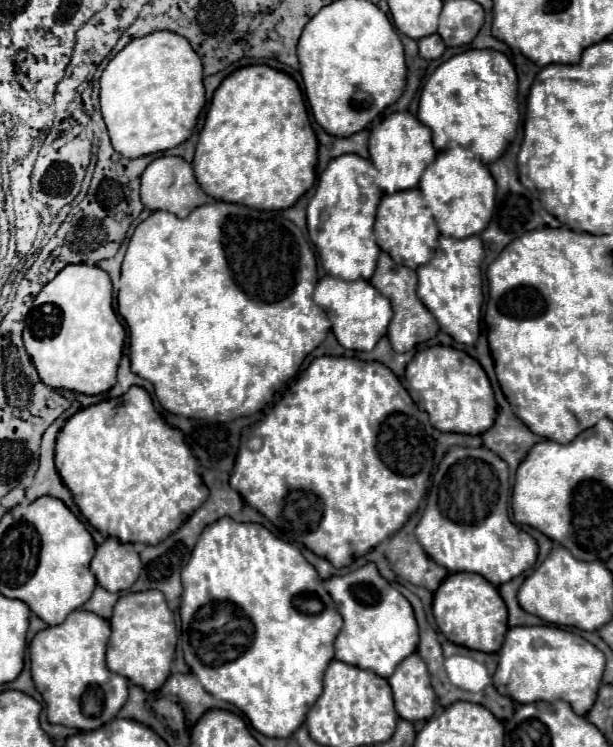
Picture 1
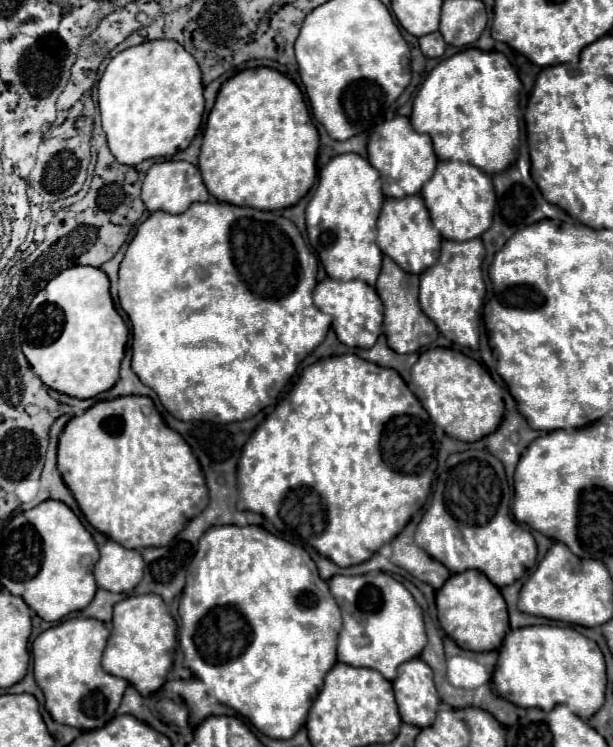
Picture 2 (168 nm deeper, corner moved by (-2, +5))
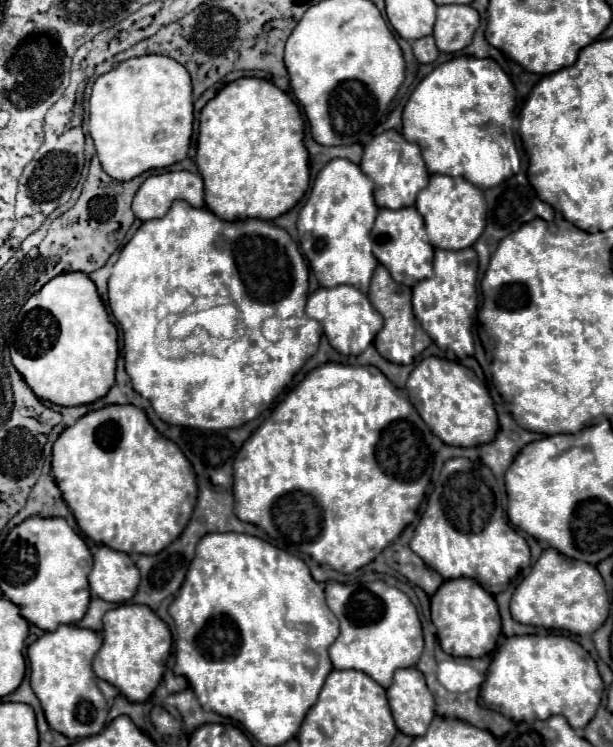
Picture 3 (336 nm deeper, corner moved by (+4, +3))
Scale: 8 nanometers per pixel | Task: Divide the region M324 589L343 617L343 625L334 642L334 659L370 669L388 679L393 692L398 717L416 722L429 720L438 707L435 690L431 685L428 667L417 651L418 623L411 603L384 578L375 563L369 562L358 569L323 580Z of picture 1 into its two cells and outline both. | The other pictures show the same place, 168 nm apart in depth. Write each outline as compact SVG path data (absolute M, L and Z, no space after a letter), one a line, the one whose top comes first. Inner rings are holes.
M375 563L323 580L324 589L343 617L343 625L334 642L334 659L370 669L388 679L405 656L417 651L418 623L411 603L384 578Z
M417 652L405 656L397 664L393 675L388 677L388 683L398 717L416 722L436 715L433 711L433 707L438 707L436 693L431 685L428 667Z

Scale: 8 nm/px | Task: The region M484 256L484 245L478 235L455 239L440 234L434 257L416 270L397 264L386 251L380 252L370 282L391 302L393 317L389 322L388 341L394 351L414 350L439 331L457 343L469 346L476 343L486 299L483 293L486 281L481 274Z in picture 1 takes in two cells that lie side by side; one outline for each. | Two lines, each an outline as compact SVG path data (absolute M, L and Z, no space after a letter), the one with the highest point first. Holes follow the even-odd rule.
M443 234L439 236L437 250L434 257L428 263L417 267L418 275L417 295L425 307L429 309L432 315L437 319L440 331L450 335L457 343L473 345L477 341L480 332L480 320L482 319L486 296L483 293L483 287L486 286L485 278L482 276L481 264L484 261L484 245L478 235L470 235L463 239L455 239Z
M382 251L370 282L391 302L393 317L389 322L388 341L390 341L394 351L405 353L414 350L416 345L431 340L440 331L437 319L425 307L416 293L418 286L416 270L397 264L396 260L392 259L386 251Z

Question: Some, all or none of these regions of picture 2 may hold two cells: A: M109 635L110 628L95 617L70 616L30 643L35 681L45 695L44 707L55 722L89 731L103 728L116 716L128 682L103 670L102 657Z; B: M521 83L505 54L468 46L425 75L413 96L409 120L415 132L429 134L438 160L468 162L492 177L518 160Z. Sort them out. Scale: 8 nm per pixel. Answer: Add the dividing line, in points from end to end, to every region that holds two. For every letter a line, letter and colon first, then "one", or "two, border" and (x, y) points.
A: one
B: one

